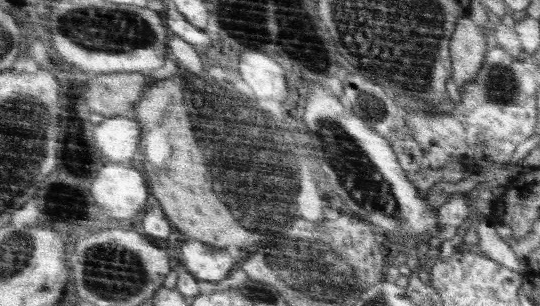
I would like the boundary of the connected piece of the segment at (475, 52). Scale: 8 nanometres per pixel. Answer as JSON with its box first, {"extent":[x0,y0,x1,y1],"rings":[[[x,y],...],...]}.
{"extent":[451,16,488,91],"rings":[[[469,16],[460,19],[456,33],[452,35],[451,50],[452,79],[461,91],[462,87],[475,77],[488,50],[483,33]]]}

